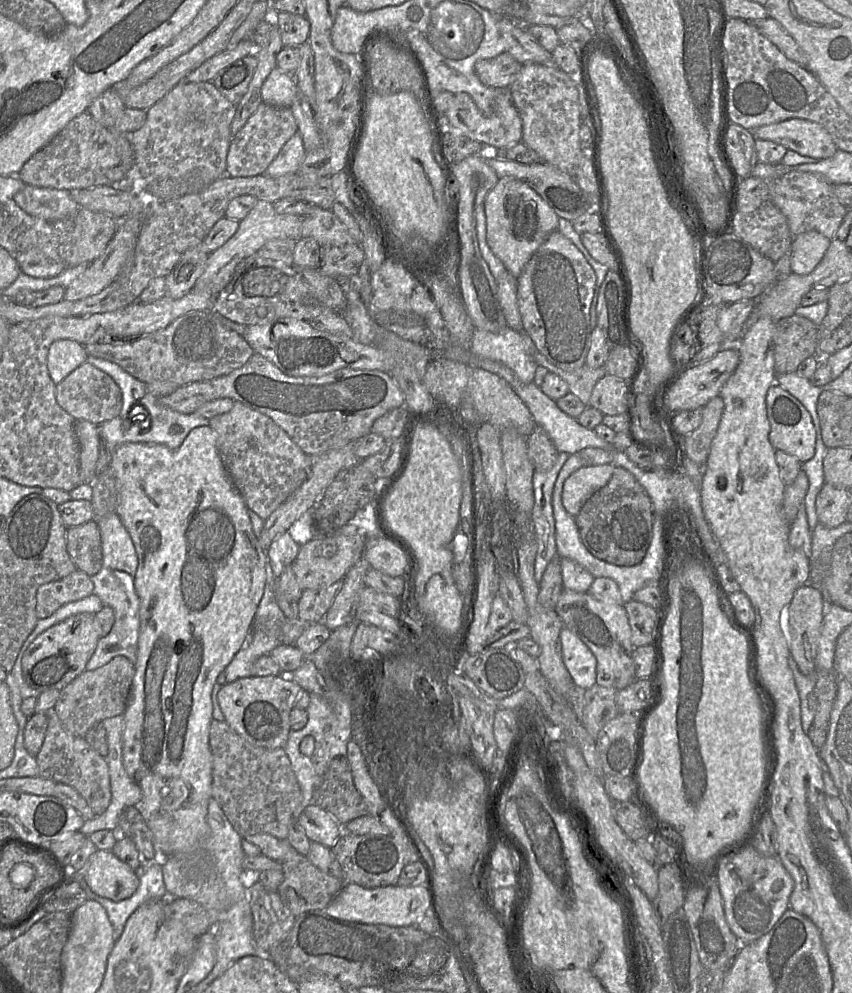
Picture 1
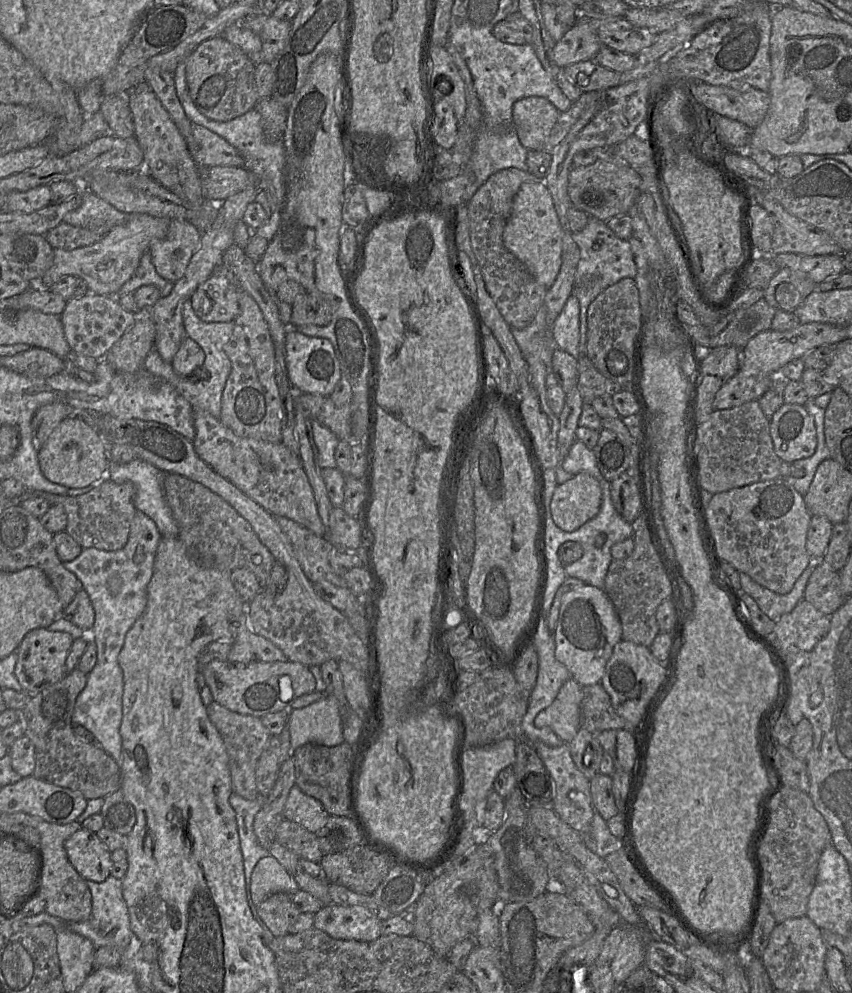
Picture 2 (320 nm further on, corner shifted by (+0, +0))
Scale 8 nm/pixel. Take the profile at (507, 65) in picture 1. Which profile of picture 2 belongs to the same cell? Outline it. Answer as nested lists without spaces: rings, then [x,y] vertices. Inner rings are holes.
[[[582,19],[554,44],[550,59],[557,66],[565,68],[580,61],[594,60],[601,47],[602,44],[588,24],[588,19]]]

